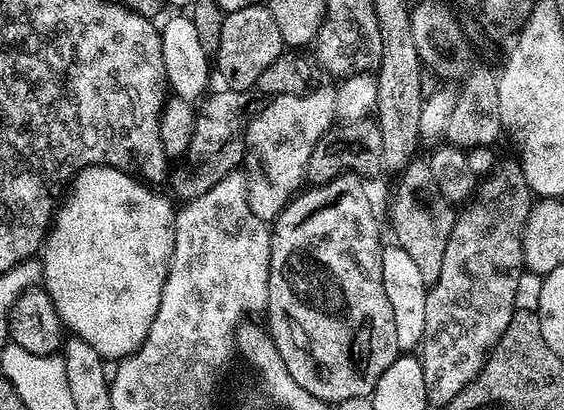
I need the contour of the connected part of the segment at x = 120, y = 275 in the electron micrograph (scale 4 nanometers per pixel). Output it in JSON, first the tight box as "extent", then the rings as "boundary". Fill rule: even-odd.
{"extent":[41,167,176,361],"boundary":[[[85,167],[78,172],[79,176],[72,178],[69,190],[65,198],[58,204],[53,216],[53,222],[48,230],[46,240],[41,248],[41,262],[43,265],[42,286],[47,296],[53,301],[53,305],[59,314],[64,328],[72,336],[87,342],[97,351],[104,360],[122,361],[131,355],[143,344],[149,329],[153,325],[153,319],[157,317],[157,311],[161,305],[161,295],[165,289],[167,274],[171,268],[171,254],[175,248],[175,217],[176,208],[171,208],[171,203],[163,195],[158,195],[158,190],[152,189],[146,182],[140,181],[134,174],[122,171],[116,167]]]}

